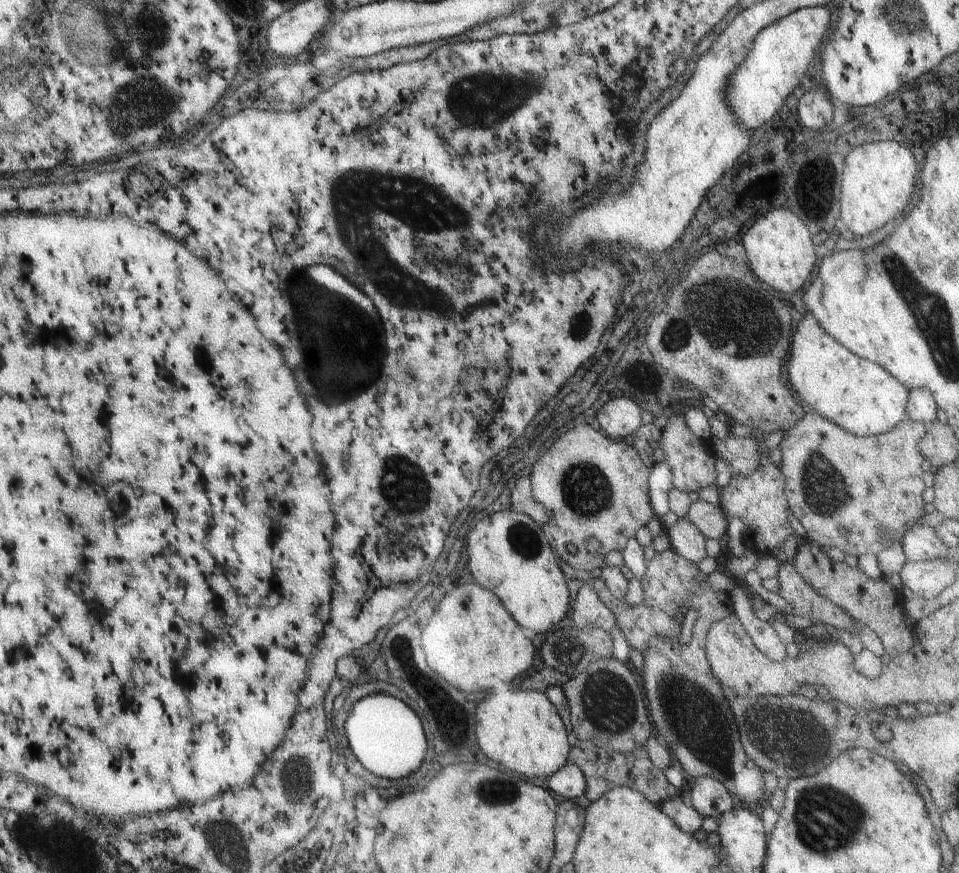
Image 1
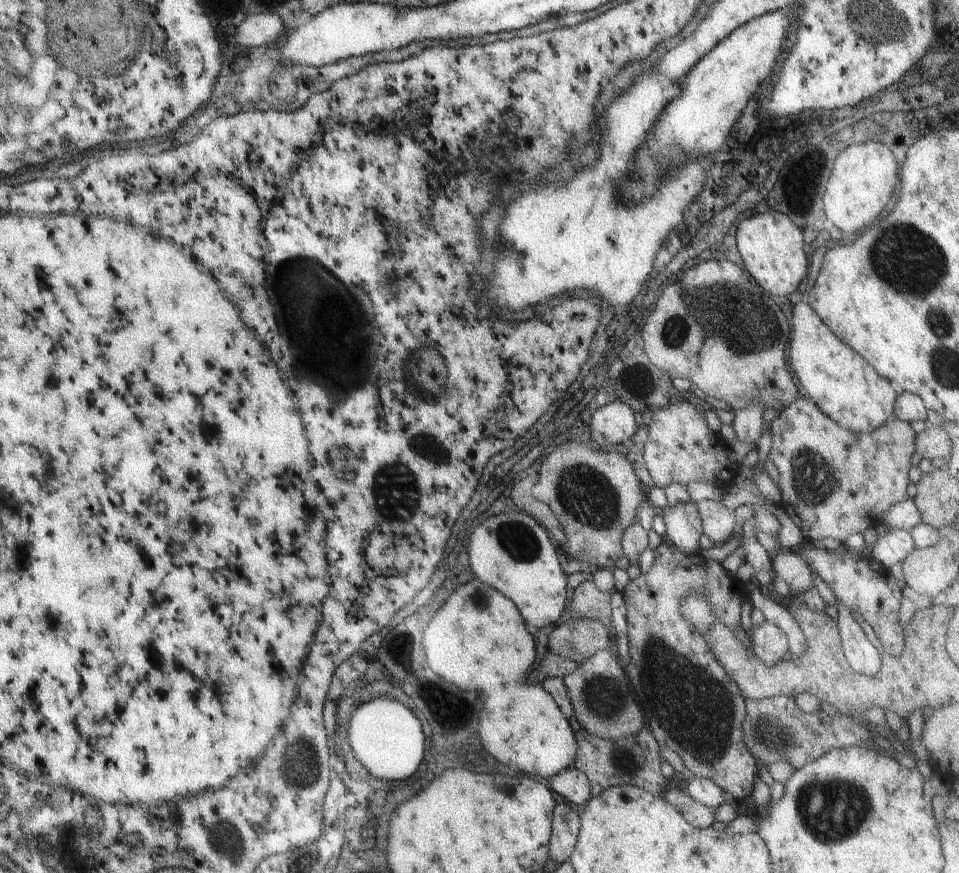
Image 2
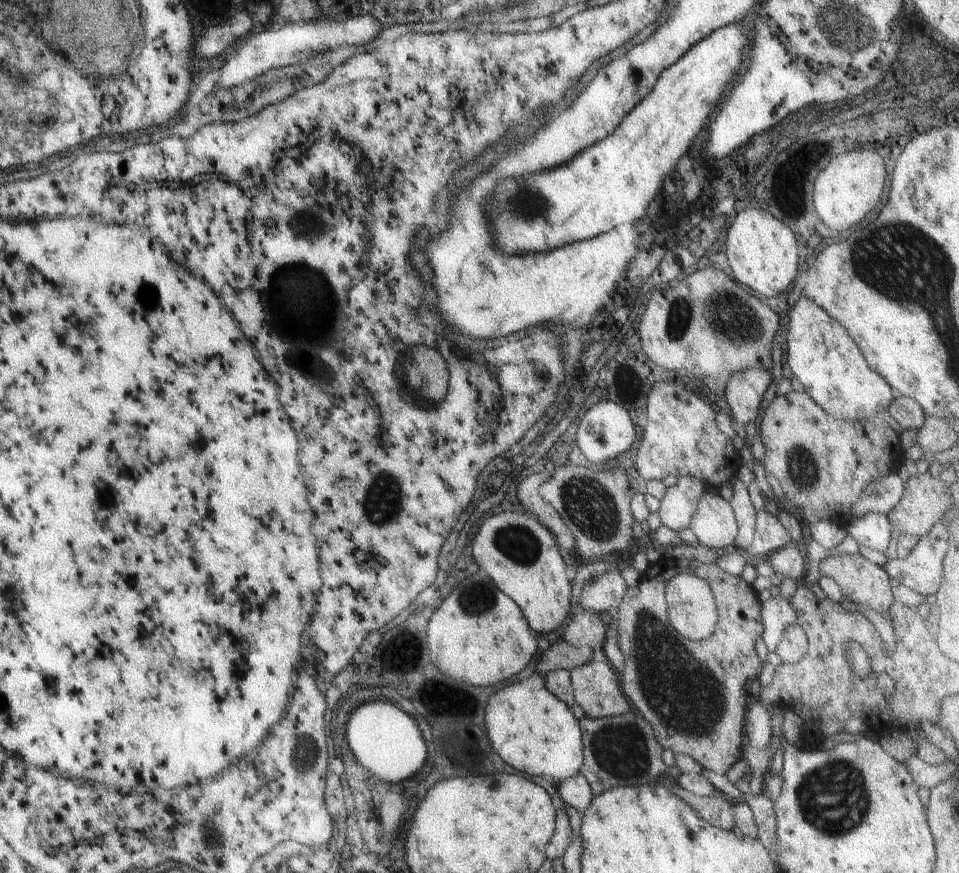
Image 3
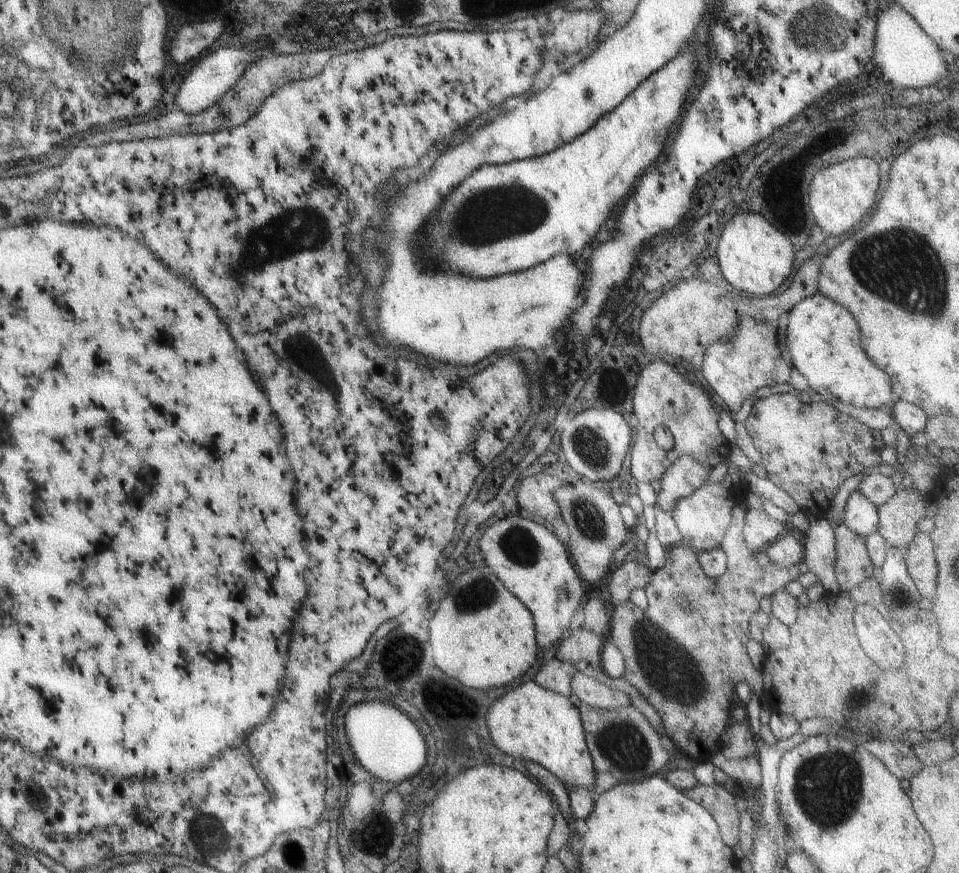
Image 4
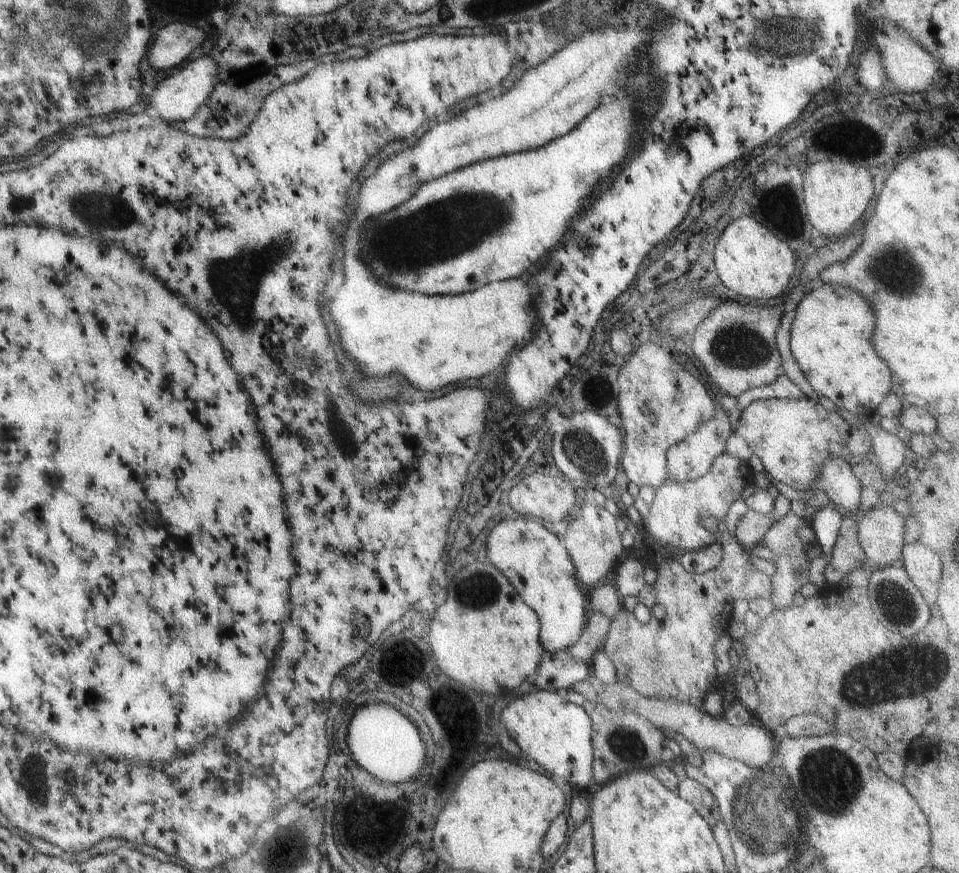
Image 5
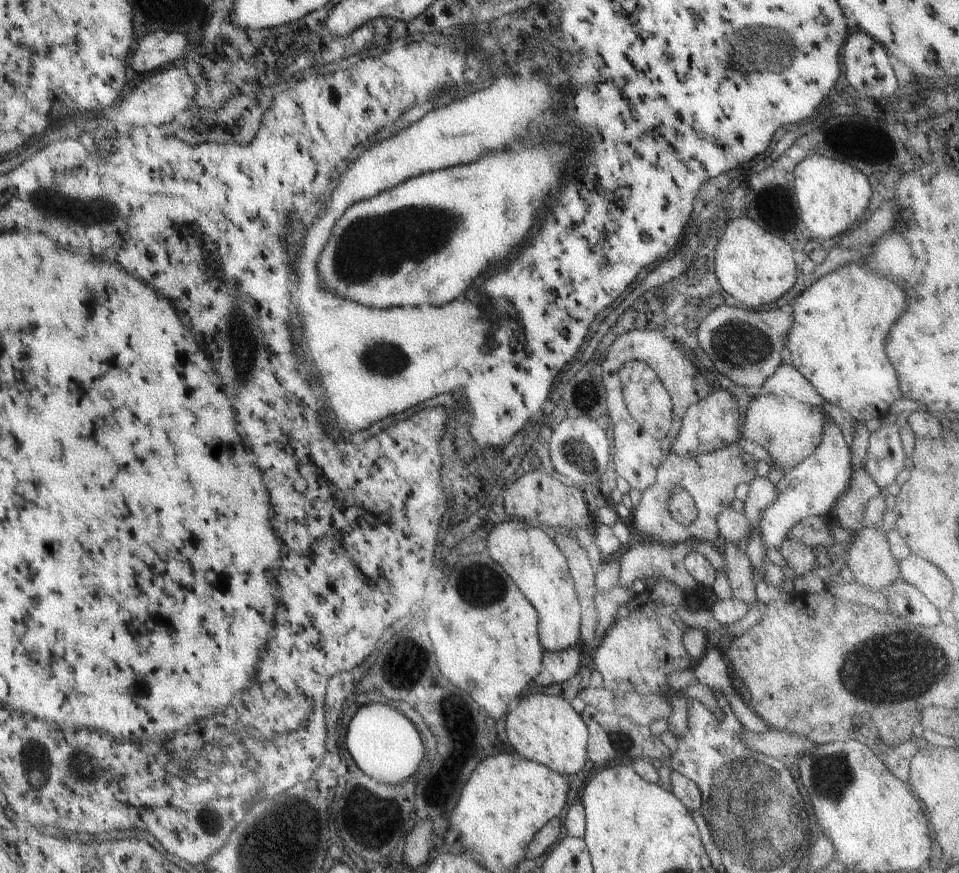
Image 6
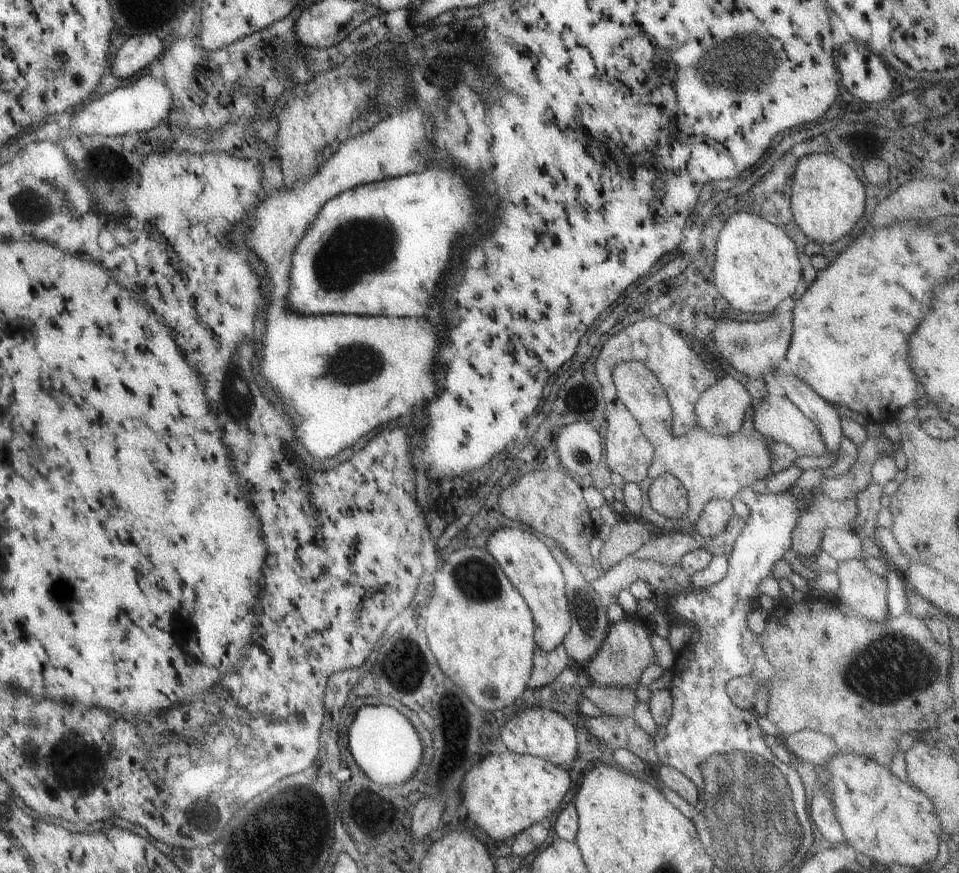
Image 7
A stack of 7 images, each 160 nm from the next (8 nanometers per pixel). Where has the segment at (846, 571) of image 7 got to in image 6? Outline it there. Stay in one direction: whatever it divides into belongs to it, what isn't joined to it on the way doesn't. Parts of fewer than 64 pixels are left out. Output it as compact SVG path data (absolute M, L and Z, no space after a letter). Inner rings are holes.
M878 525L856 532L842 565L851 571L855 583L881 592L898 578L898 561Z

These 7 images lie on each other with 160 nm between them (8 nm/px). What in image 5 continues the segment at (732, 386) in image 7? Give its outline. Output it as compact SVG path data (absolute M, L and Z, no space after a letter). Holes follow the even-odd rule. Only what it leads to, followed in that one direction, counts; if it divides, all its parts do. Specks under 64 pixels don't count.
M723 406L708 421L700 423L692 432L687 433L678 443L672 444L666 452L666 478L674 481L694 481L703 476L711 466L713 459L721 455L727 437L732 433L731 424Z

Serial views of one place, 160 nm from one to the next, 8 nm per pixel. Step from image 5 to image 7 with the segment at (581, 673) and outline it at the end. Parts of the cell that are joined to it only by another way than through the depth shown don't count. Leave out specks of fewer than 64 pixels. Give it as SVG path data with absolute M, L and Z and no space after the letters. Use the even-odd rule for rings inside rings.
M561 645L549 652L536 648L532 654L532 667L526 688L545 690L565 666L571 666L569 664L567 653Z

